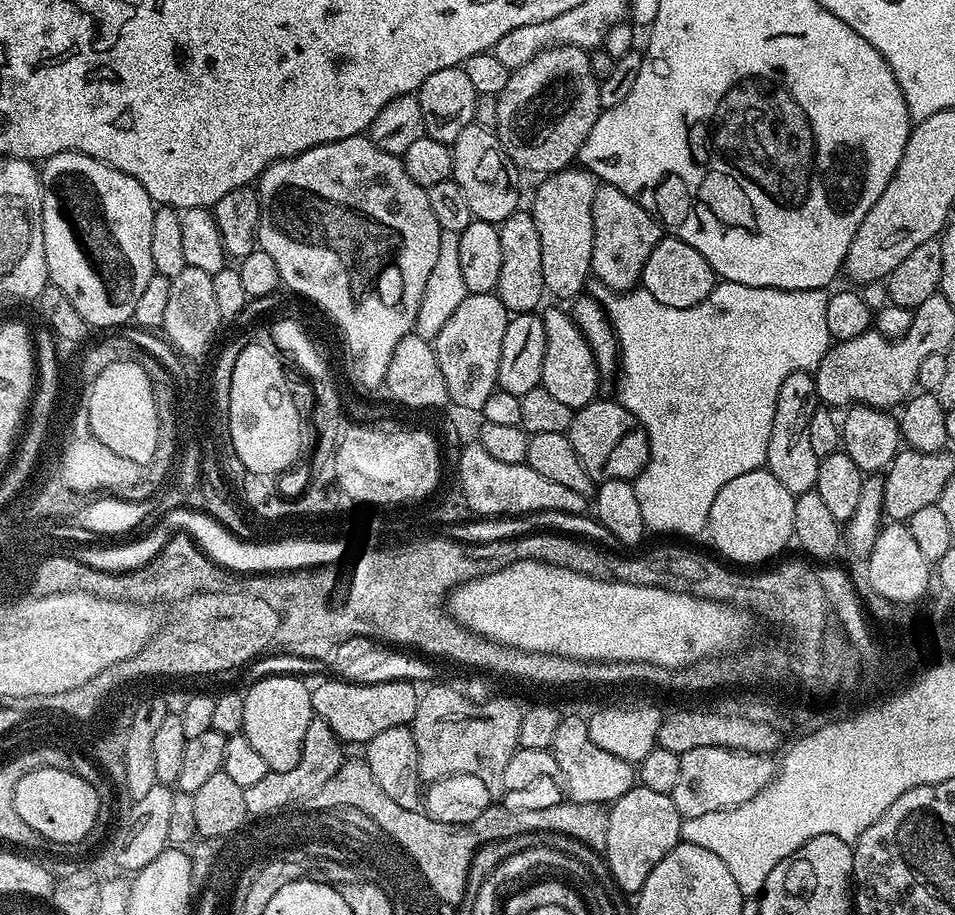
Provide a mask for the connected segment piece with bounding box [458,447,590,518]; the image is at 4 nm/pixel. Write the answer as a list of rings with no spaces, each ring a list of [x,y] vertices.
[[[478,447],[459,449],[458,464],[464,468],[464,482],[468,497],[475,508],[479,509],[479,515],[484,518],[491,517],[523,517],[525,514],[535,514],[546,511],[564,511],[574,513],[587,513],[590,508],[589,497],[578,494],[578,490],[570,490],[567,486],[561,486],[559,482],[553,482],[538,474],[526,464],[511,464],[510,462],[497,462],[486,450],[481,451]]]

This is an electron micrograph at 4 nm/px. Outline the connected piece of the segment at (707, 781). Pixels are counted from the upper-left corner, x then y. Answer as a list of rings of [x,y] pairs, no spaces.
[[[698,746],[698,750],[680,753],[678,782],[671,798],[685,820],[702,818],[702,814],[729,812],[732,808],[750,802],[775,778],[777,761],[763,752],[750,752],[747,748]]]

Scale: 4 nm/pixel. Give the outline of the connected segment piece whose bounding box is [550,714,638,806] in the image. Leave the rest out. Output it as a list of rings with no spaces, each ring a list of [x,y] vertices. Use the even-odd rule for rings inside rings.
[[[561,715],[550,751],[558,762],[558,770],[562,770],[564,791],[569,800],[608,806],[613,800],[622,798],[622,794],[629,792],[637,783],[637,769],[629,761],[602,750],[602,746],[590,738],[588,721],[583,715]]]

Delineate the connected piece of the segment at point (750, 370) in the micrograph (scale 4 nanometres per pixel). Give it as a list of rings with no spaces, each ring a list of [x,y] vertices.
[[[595,278],[589,279],[586,285],[587,291],[590,293],[591,299],[603,304],[605,312],[608,314],[608,321],[612,324],[612,329],[616,332],[616,347],[618,349],[618,377],[620,376],[620,393],[618,399],[620,403],[626,406],[626,410],[630,410],[630,414],[634,414],[634,418],[638,418],[640,425],[646,430],[648,435],[648,461],[639,476],[636,477],[634,483],[636,493],[638,494],[638,506],[642,510],[642,518],[644,519],[645,529],[656,532],[689,532],[690,535],[696,536],[705,531],[708,527],[708,515],[710,514],[710,506],[714,506],[714,498],[718,498],[718,490],[722,490],[722,486],[726,486],[726,482],[734,482],[734,478],[738,478],[738,474],[750,474],[754,470],[764,468],[768,463],[768,447],[770,446],[770,430],[774,426],[774,410],[778,406],[778,390],[782,390],[782,382],[786,382],[786,378],[790,378],[790,374],[795,372],[815,373],[816,367],[822,362],[822,358],[827,354],[828,349],[824,344],[824,332],[826,330],[826,302],[829,293],[822,288],[814,290],[782,290],[781,288],[759,288],[758,286],[742,286],[738,282],[730,282],[729,280],[717,283],[712,289],[712,293],[708,295],[702,302],[698,302],[698,306],[690,306],[689,308],[675,308],[674,306],[662,306],[662,302],[658,302],[658,298],[654,298],[654,294],[650,294],[642,286],[637,286],[630,292],[613,292],[610,291],[607,284],[603,284]]]

